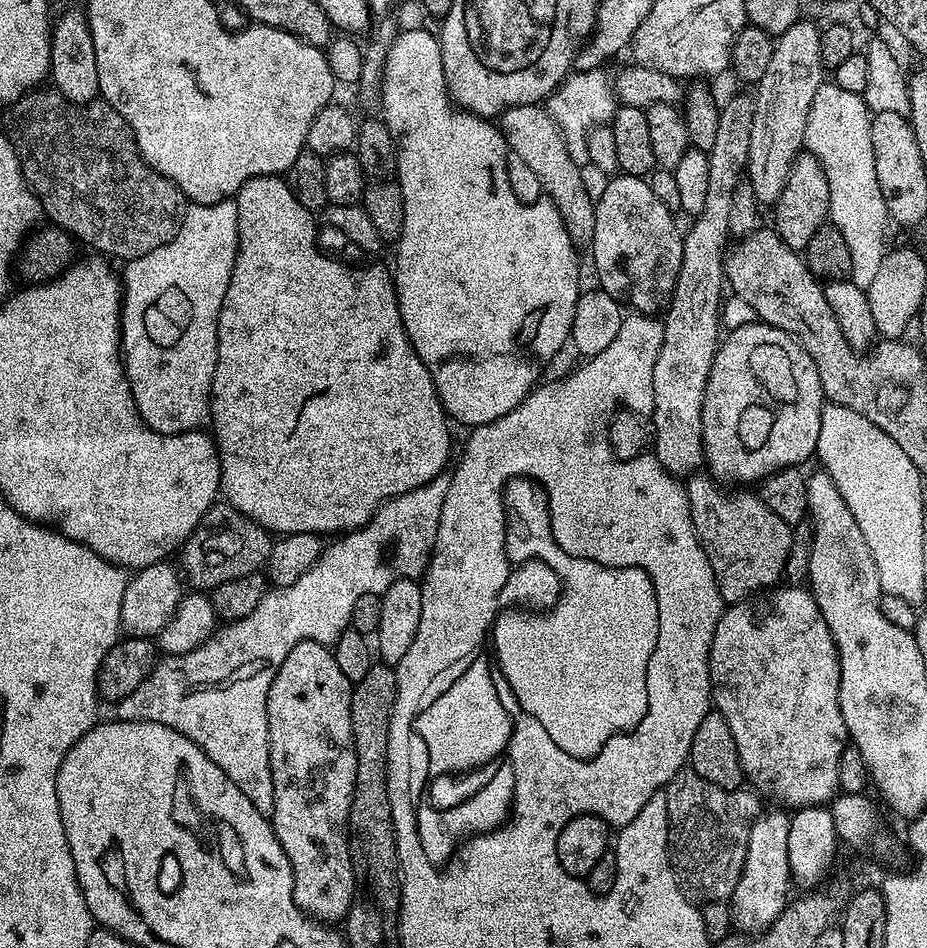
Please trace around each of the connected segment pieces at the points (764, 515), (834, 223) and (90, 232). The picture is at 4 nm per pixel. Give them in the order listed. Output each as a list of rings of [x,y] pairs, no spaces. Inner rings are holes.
[[[693,475],[686,485],[692,529],[710,562],[721,601],[736,606],[744,602],[740,600],[746,599],[751,592],[783,577],[793,542],[793,529],[755,495],[727,496],[711,484],[713,481],[707,475],[700,475]]]
[[[821,84],[818,94],[814,94],[814,102],[810,106],[810,118],[806,118],[806,134],[804,148],[824,167],[826,182],[830,186],[830,202],[828,203],[828,220],[831,227],[837,228],[848,247],[852,267],[850,280],[856,287],[866,289],[878,273],[879,266],[886,253],[884,247],[884,231],[890,228],[888,211],[878,186],[878,170],[874,170],[874,142],[872,141],[872,121],[868,105],[864,103],[859,91],[851,92],[848,88],[839,88],[836,84]]]
[[[33,90],[21,96],[10,108],[16,115],[12,124],[21,132],[20,141],[17,139],[14,144],[20,158],[20,170],[43,215],[49,216],[55,227],[64,229],[79,243],[81,240],[89,244],[96,251],[93,253],[108,258],[117,256],[120,262],[137,260],[150,254],[150,250],[158,250],[170,243],[180,229],[182,193],[161,172],[153,170],[136,151],[128,123],[103,102],[81,107],[64,99],[55,90],[44,91]]]

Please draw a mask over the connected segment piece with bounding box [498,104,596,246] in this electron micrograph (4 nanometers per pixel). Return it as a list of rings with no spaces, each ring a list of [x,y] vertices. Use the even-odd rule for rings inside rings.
[[[540,104],[514,106],[500,113],[498,127],[504,136],[511,155],[517,156],[532,171],[532,176],[544,187],[543,195],[552,201],[564,223],[564,229],[570,234],[573,244],[588,246],[594,234],[594,214],[596,206],[593,197],[588,197],[584,189],[581,169],[570,158],[564,145],[564,135],[554,122],[547,107]]]

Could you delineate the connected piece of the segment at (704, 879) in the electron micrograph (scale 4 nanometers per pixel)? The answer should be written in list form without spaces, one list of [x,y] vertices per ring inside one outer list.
[[[690,766],[681,768],[680,773],[668,784],[662,798],[668,811],[668,843],[670,845],[670,863],[676,873],[676,883],[684,891],[687,900],[703,906],[715,900],[727,901],[738,886],[742,866],[746,862],[746,846],[750,838],[752,821],[758,815],[756,800],[751,791],[722,790],[702,778]]]

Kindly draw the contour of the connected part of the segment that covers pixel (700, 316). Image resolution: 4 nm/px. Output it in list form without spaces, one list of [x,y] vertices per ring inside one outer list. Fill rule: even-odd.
[[[736,96],[725,104],[723,102],[719,114],[713,148],[707,151],[710,183],[706,190],[706,206],[702,206],[702,214],[691,221],[692,229],[688,233],[685,231],[682,236],[682,262],[676,271],[676,285],[672,287],[668,313],[666,308],[662,316],[664,337],[652,375],[650,428],[654,433],[654,448],[656,444],[654,455],[672,478],[695,473],[699,469],[696,467],[699,464],[701,467],[704,460],[700,438],[702,398],[718,347],[716,322],[720,312],[720,280],[722,284],[726,259],[724,239],[732,224],[736,187],[742,183],[748,163],[750,126],[754,118],[753,97]]]

